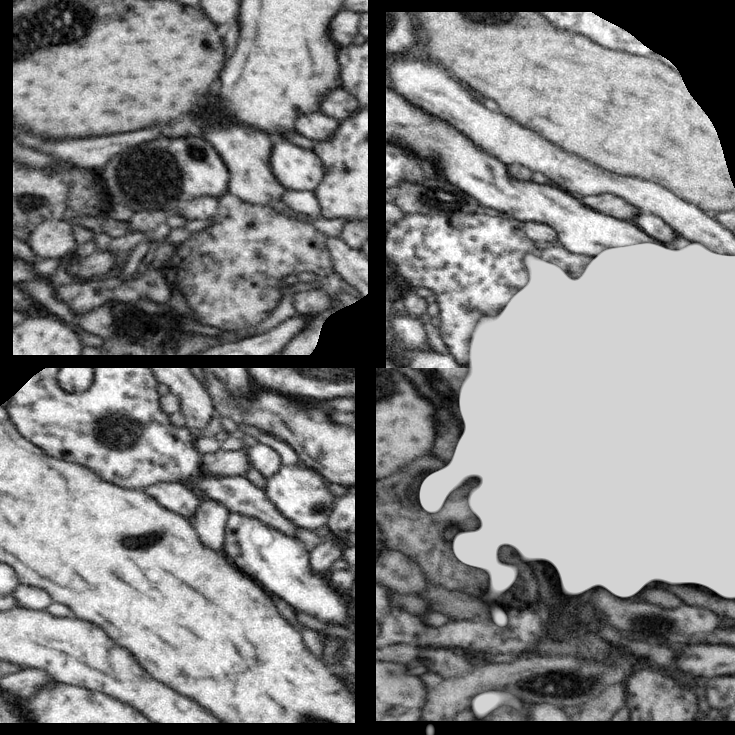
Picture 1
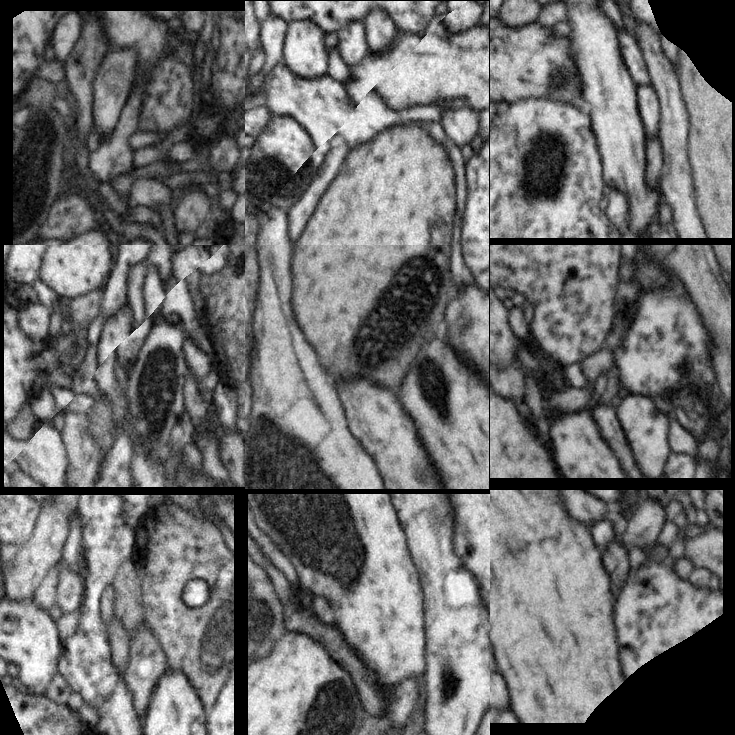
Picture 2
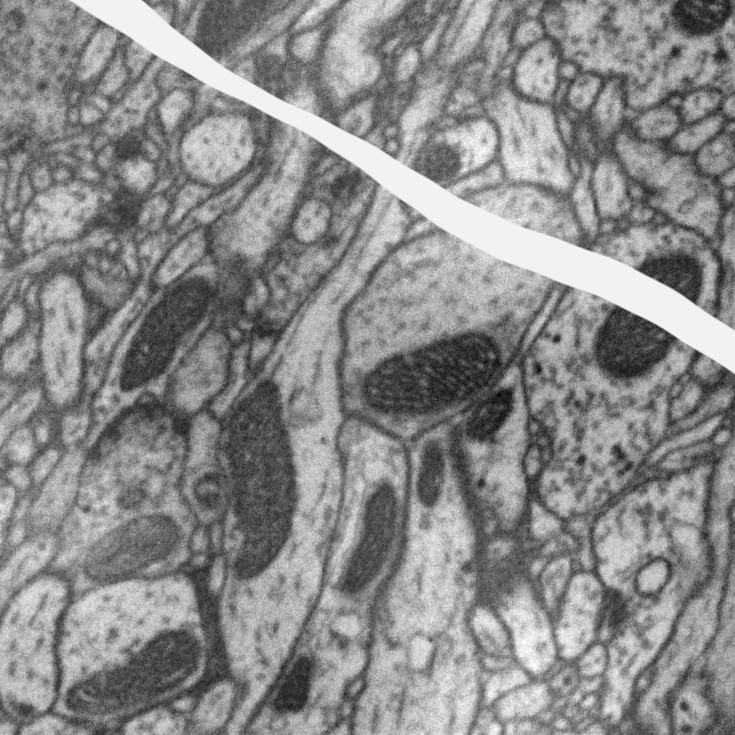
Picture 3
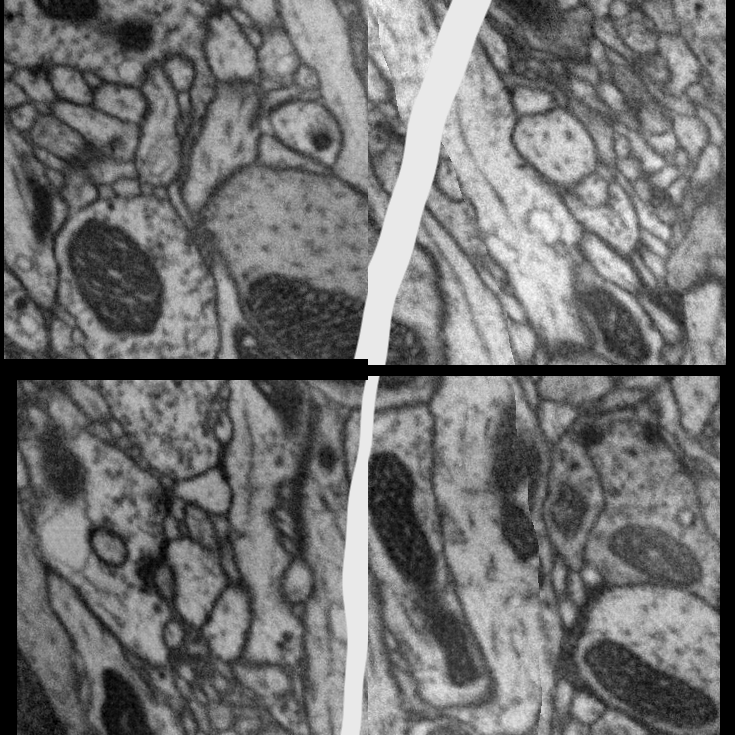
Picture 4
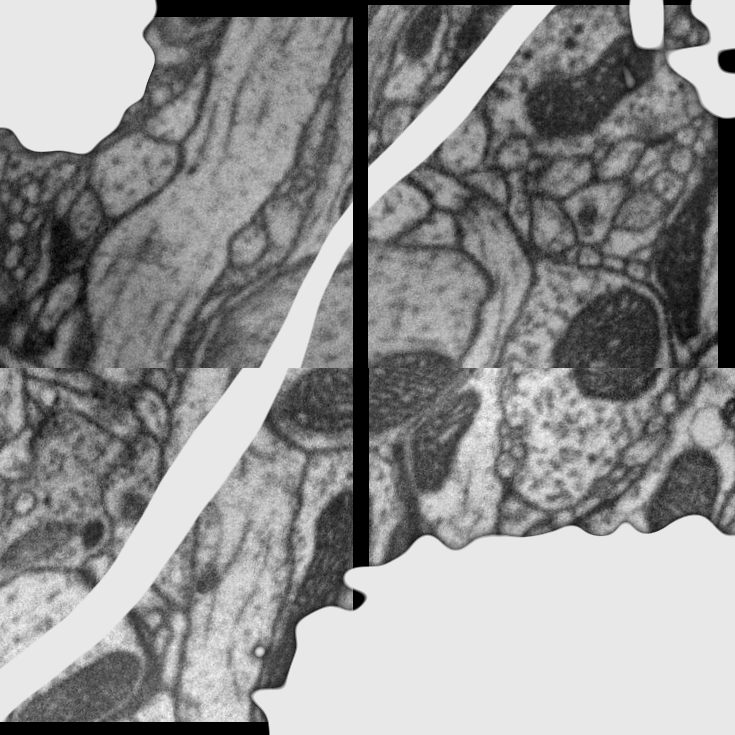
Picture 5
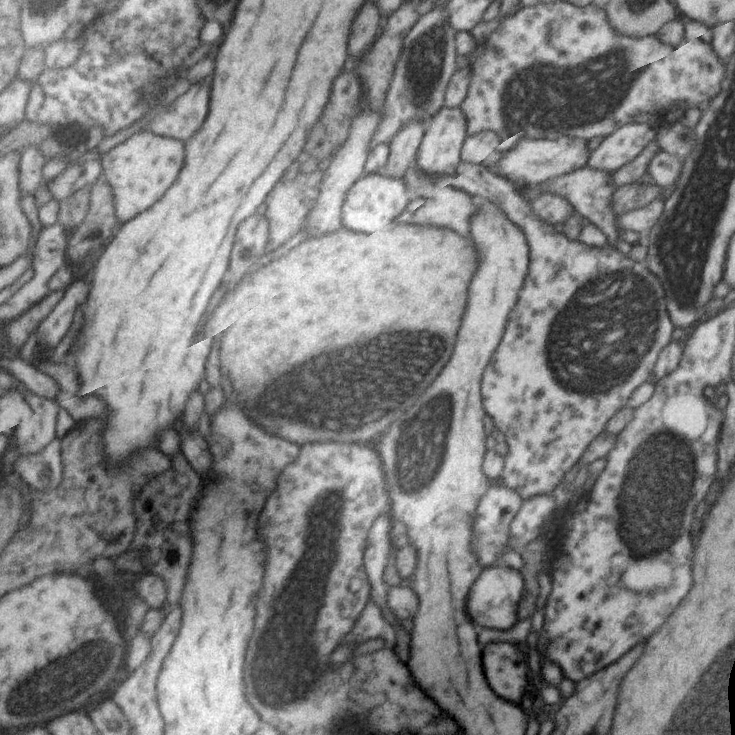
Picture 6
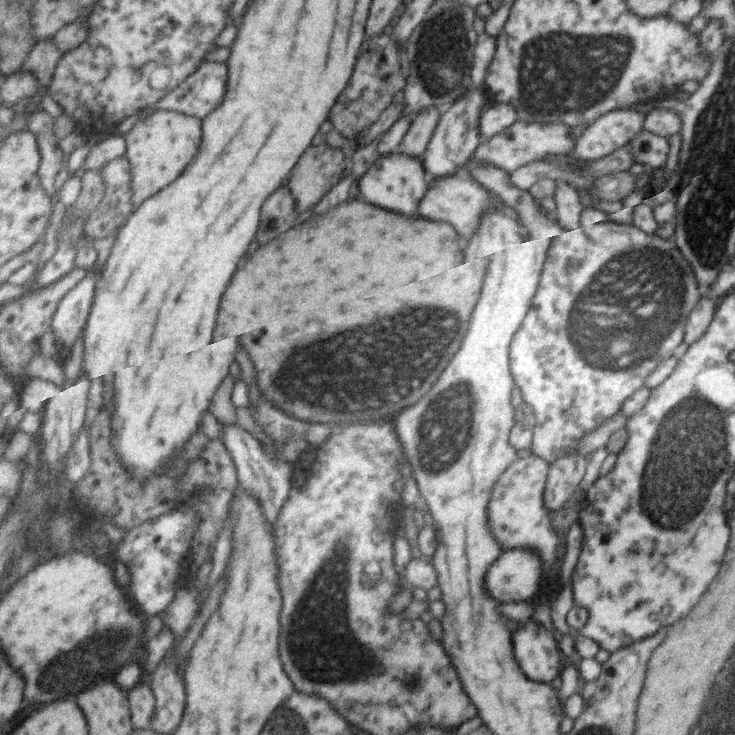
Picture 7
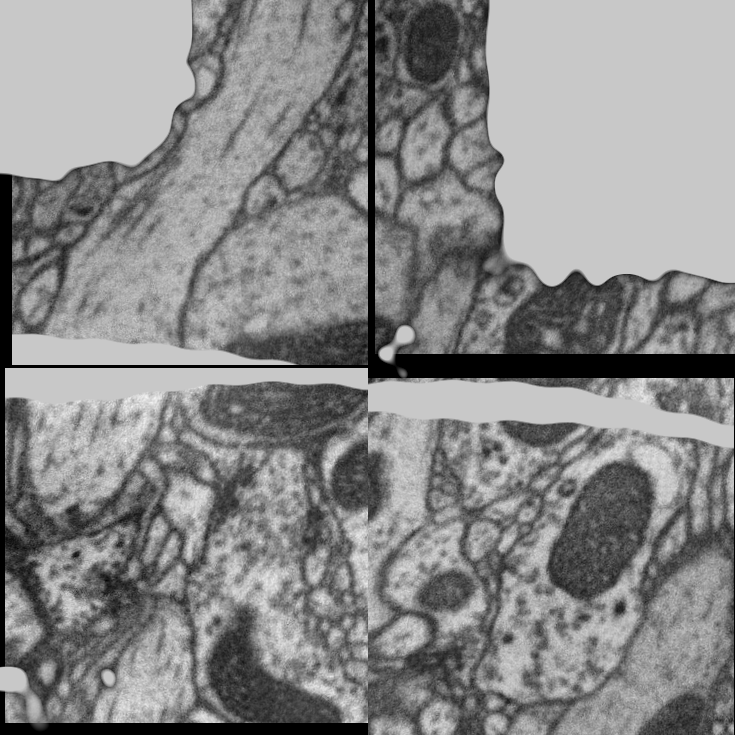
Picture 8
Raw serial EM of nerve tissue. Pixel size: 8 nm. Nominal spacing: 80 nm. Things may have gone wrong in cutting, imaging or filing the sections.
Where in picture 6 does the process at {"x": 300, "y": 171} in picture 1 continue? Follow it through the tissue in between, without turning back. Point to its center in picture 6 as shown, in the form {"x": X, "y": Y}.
{"x": 445, "y": 137}

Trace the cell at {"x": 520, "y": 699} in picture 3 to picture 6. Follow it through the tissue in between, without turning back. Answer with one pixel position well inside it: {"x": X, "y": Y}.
{"x": 317, "y": 527}

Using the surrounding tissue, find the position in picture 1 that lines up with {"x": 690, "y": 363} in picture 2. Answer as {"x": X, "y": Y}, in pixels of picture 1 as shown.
{"x": 402, "y": 124}

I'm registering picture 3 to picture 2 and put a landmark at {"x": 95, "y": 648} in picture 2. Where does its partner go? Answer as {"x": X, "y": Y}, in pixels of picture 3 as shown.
{"x": 17, "y": 494}

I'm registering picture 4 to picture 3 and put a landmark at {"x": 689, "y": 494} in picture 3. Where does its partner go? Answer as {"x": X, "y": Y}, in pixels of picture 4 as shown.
{"x": 71, "y": 464}

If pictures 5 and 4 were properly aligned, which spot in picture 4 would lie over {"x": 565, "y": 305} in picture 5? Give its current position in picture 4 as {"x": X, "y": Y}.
{"x": 151, "y": 231}

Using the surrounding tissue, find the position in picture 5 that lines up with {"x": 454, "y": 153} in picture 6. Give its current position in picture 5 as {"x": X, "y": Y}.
{"x": 472, "y": 165}

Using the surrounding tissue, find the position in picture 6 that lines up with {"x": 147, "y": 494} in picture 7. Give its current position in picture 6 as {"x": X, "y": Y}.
{"x": 118, "y": 516}

